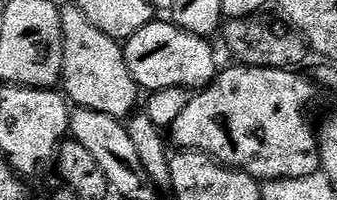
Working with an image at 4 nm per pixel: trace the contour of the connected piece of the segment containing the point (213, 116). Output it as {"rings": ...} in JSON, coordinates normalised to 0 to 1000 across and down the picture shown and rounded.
{"rings":[[[712,315],[694,345],[659,340],[629,425],[611,425],[582,475],[564,480],[561,530],[519,595],[507,635],[513,705],[528,750],[582,745],[635,785],[653,825],[712,845],[754,885],[766,915],[899,895],[953,840],[953,755],[935,625],[917,610],[905,540],[929,505],[935,425],[926,400],[890,385],[864,345],[754,345]]]}

